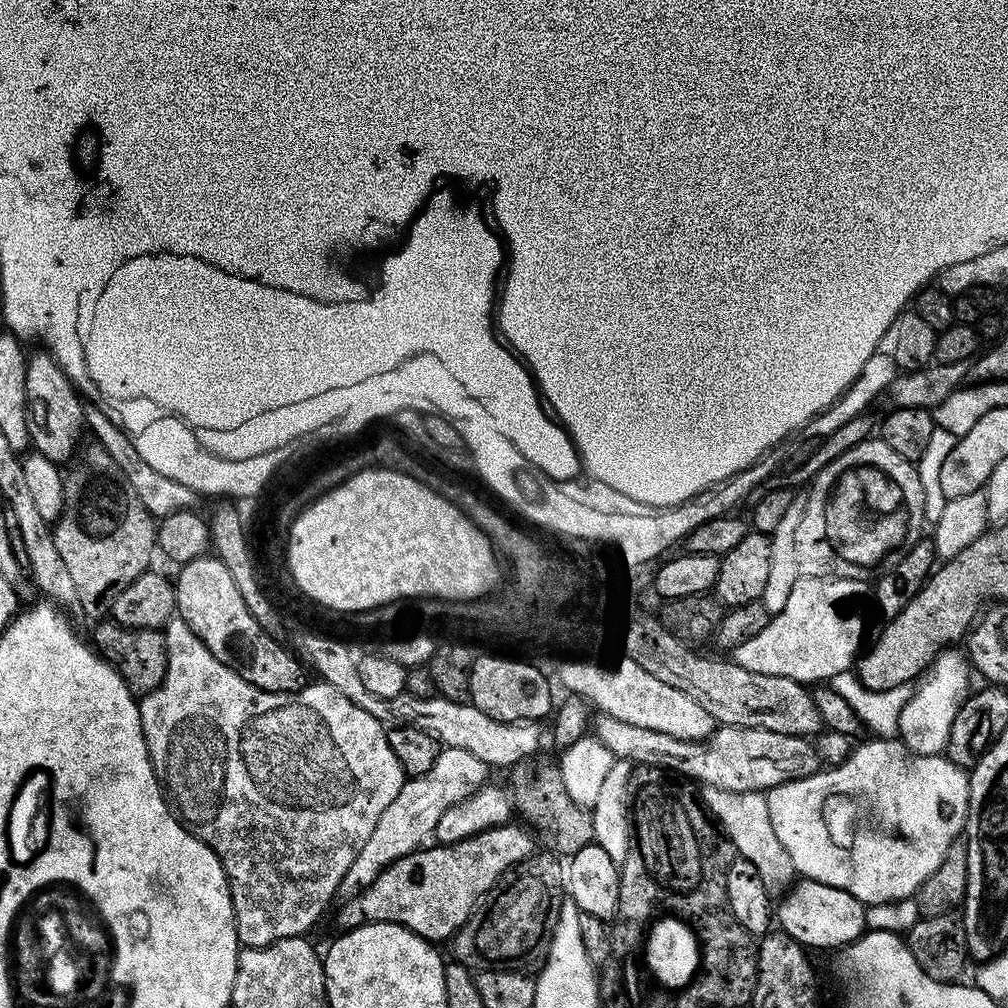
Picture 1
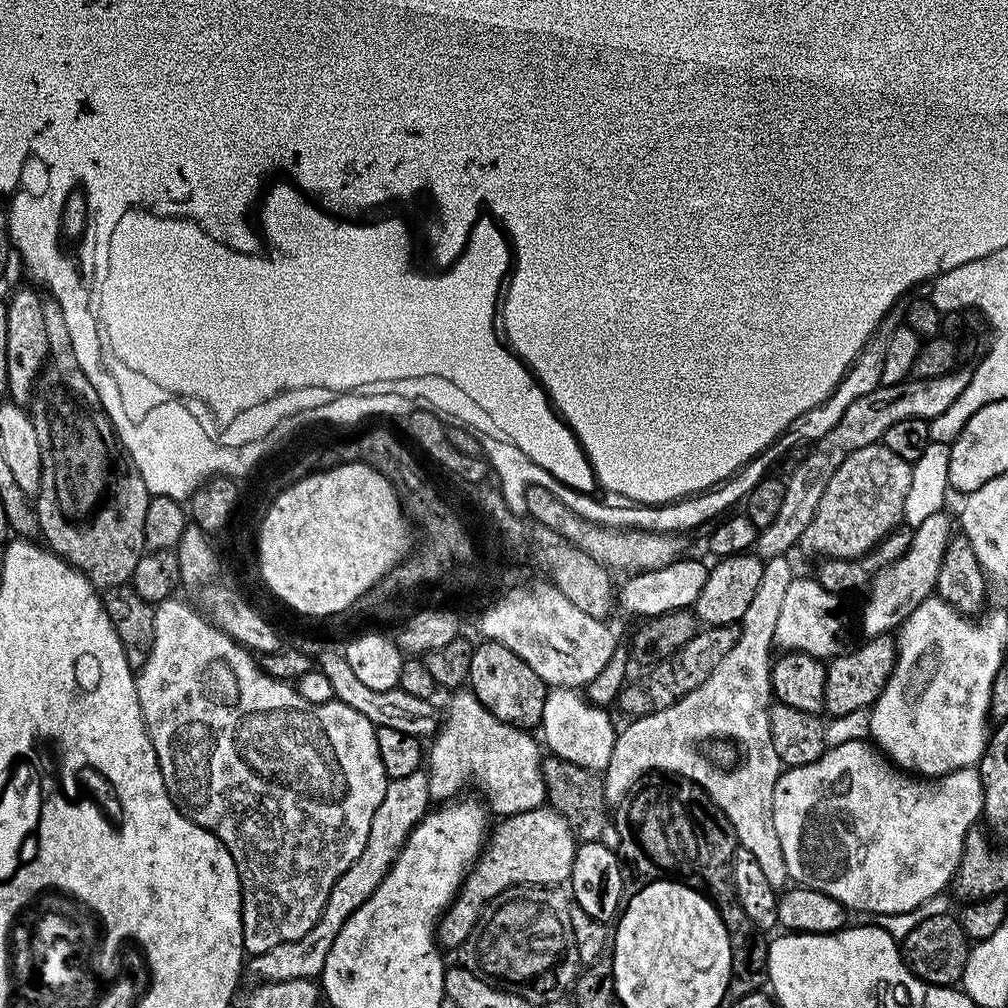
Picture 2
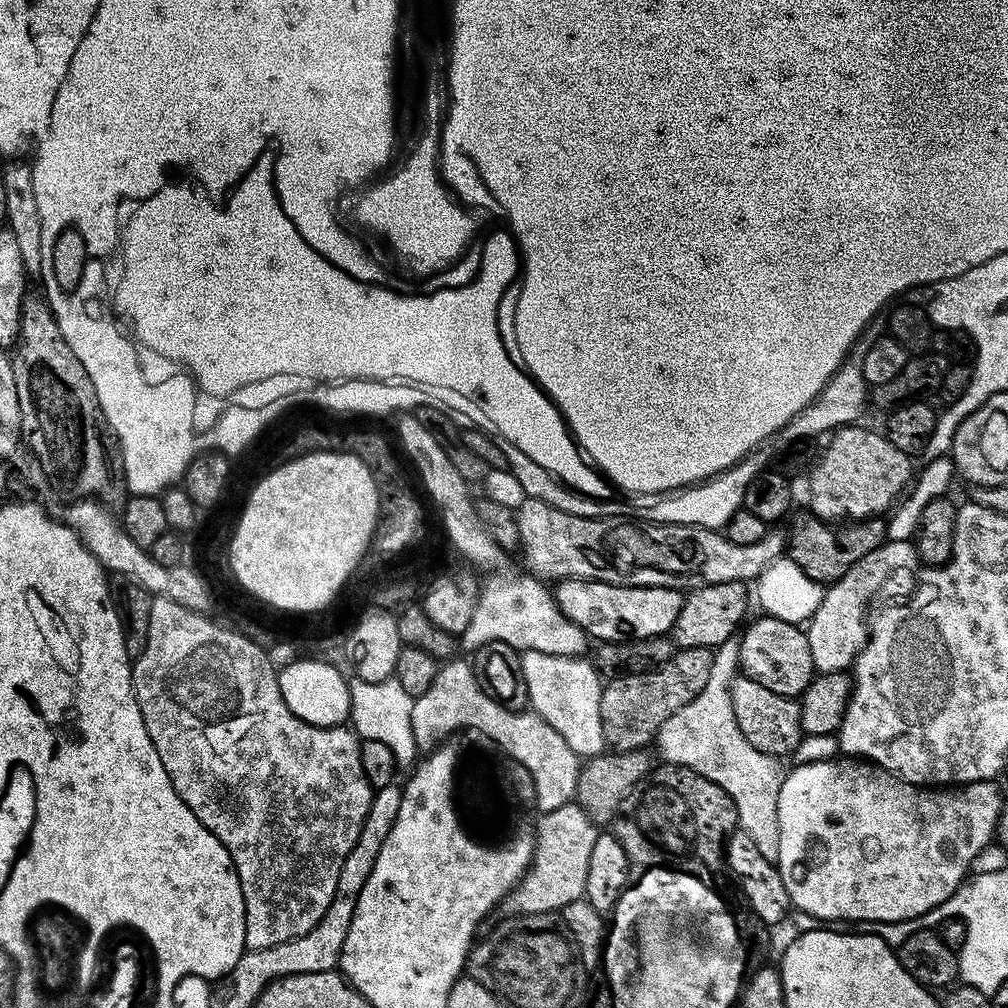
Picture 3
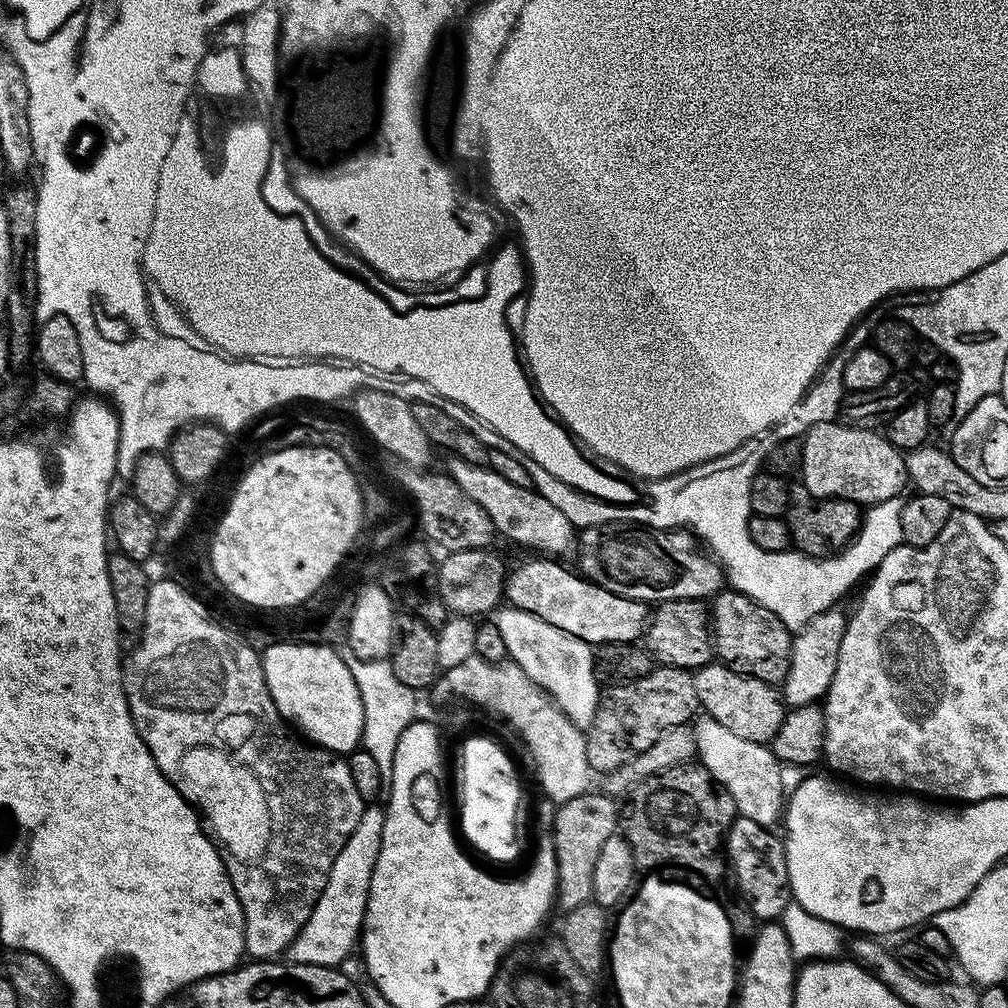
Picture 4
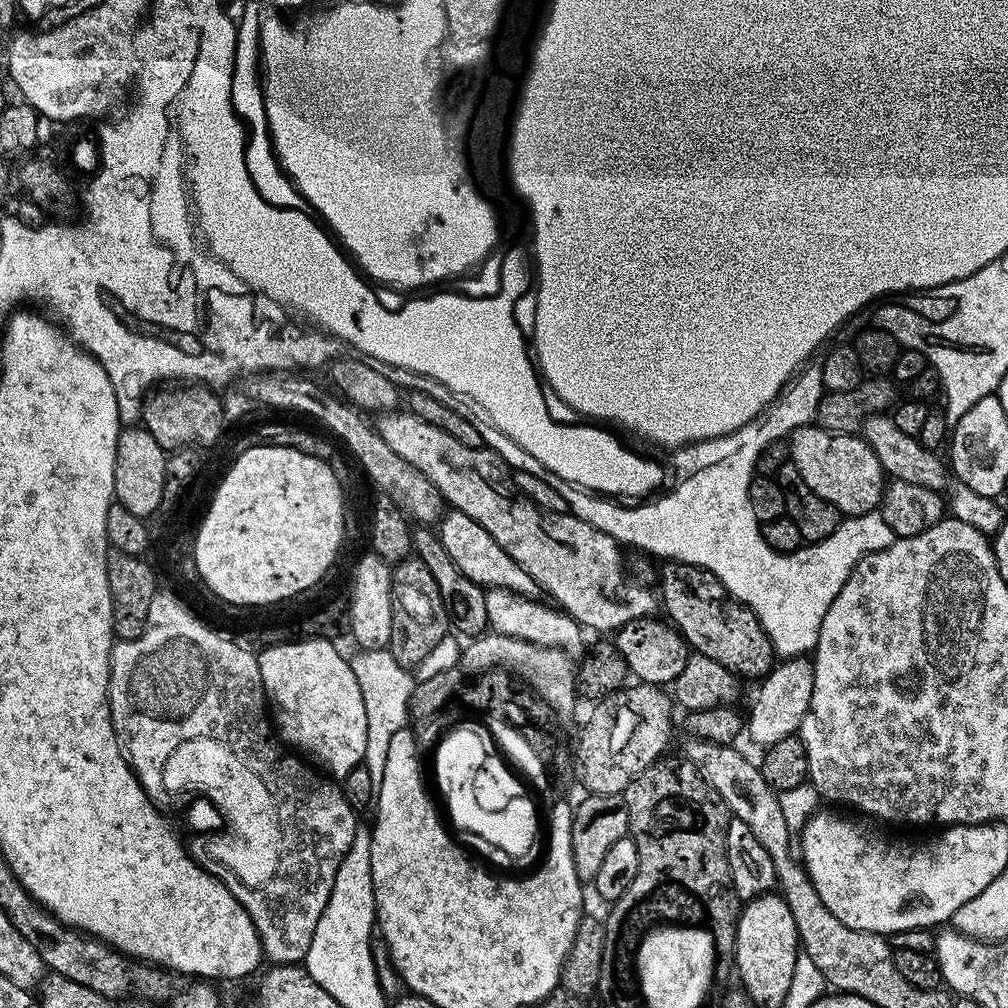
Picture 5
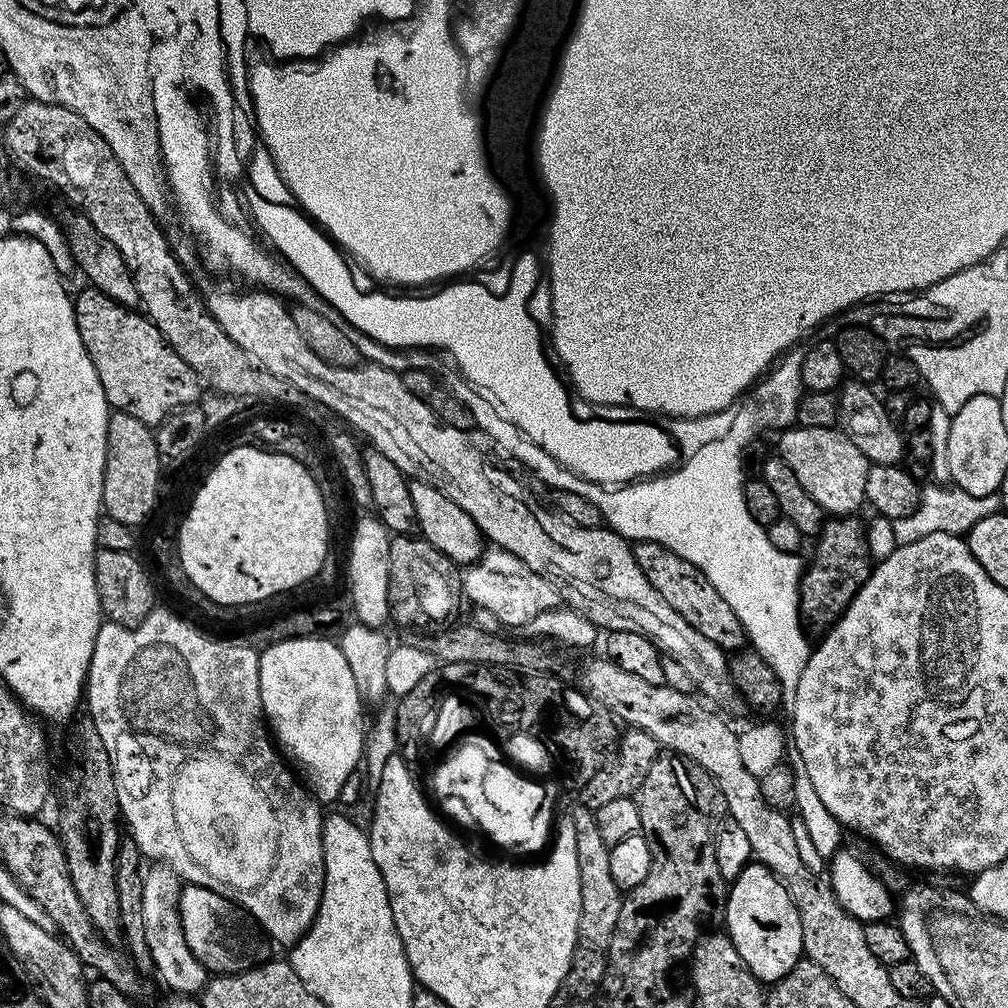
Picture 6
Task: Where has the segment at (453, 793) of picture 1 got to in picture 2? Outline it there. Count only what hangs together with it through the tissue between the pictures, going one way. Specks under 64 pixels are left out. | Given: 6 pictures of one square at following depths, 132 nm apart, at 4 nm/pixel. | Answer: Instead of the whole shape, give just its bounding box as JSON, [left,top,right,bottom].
[246,769,432,982]

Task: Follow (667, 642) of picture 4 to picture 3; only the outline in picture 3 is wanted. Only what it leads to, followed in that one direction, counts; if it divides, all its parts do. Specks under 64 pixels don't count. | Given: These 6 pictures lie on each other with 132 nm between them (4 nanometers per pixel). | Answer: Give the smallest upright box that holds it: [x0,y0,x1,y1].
[670,580,749,650]

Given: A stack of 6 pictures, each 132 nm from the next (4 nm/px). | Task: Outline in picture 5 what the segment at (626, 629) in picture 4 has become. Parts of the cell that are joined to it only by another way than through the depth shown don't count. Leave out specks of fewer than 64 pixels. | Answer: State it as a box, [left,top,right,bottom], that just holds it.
[438,510,538,598]

